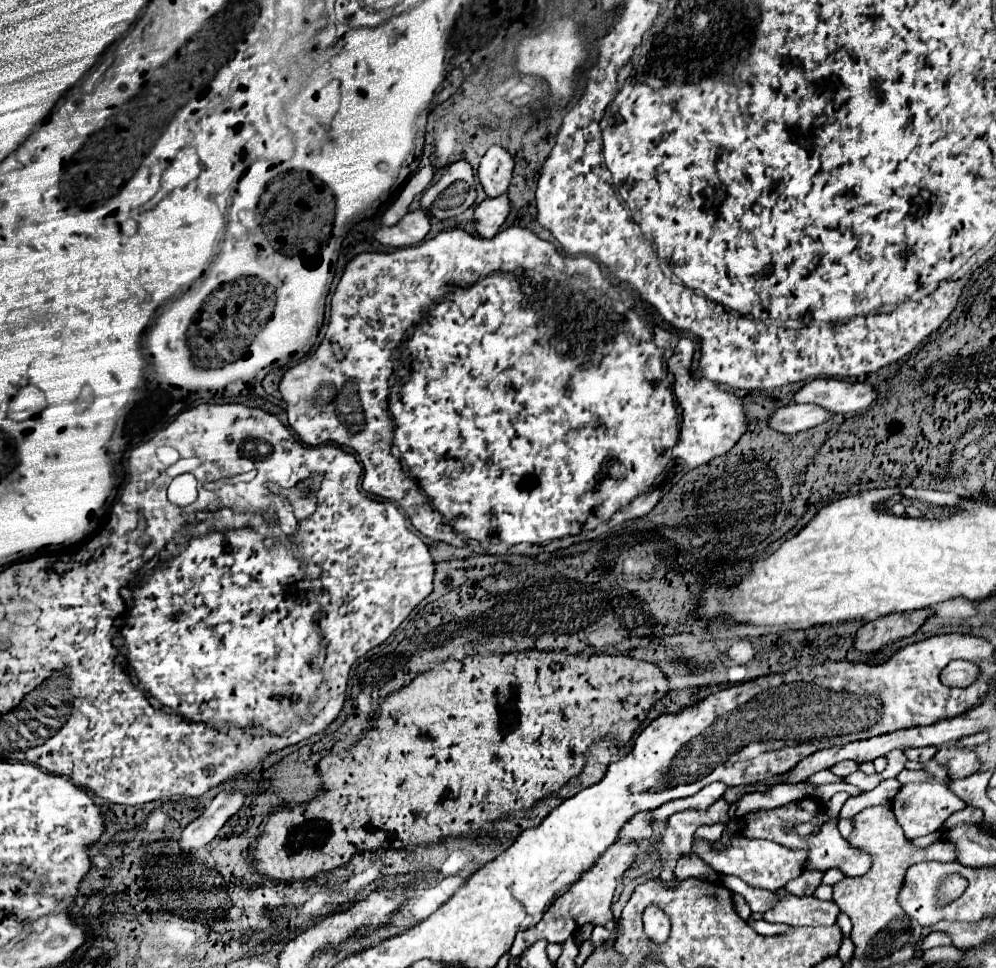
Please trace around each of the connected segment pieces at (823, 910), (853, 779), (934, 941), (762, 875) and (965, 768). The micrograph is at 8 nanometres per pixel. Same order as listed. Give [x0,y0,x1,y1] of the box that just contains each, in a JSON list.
[[764,890,834,926],[844,770,886,790],[922,932,952,950],[694,836,806,890],[932,744,980,778]]

